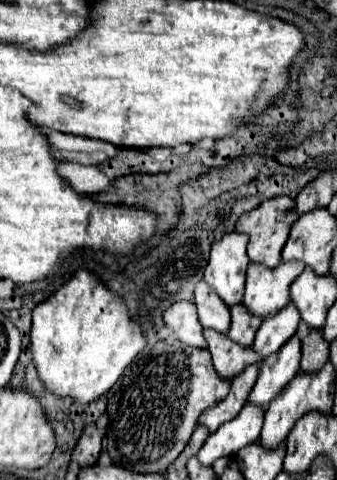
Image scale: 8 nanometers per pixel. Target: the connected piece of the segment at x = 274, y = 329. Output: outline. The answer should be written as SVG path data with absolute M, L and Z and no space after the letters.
M289 303L285 311L277 315L277 319L265 319L265 323L261 323L251 349L257 355L261 355L261 359L277 353L295 335L297 325L299 325L297 309Z

